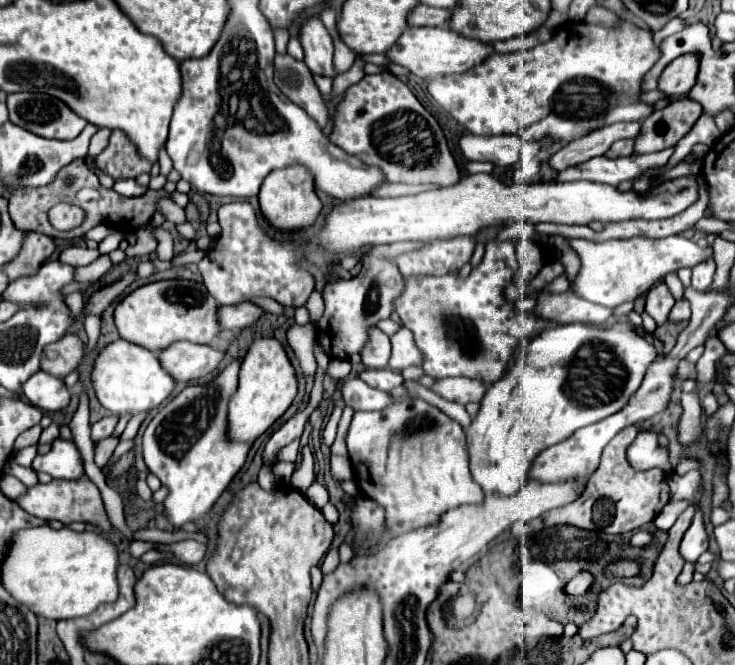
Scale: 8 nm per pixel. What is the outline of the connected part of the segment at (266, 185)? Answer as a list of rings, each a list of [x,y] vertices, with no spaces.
[[[289,167],[289,169],[273,171],[261,185],[259,207],[261,207],[261,215],[265,217],[265,221],[279,231],[307,229],[317,221],[323,209],[319,197],[315,195],[313,177],[303,167]]]

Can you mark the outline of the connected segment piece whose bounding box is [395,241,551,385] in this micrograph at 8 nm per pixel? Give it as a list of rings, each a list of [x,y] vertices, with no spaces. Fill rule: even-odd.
[[[491,241],[485,247],[483,261],[479,263],[479,267],[471,271],[467,279],[459,279],[457,275],[405,279],[405,291],[395,301],[395,313],[401,319],[403,327],[413,331],[415,343],[419,343],[419,349],[425,355],[421,363],[425,375],[431,375],[435,379],[469,377],[469,379],[481,379],[485,385],[491,385],[499,377],[503,377],[507,365],[511,363],[511,357],[515,357],[519,341],[529,341],[535,333],[543,331],[545,327],[551,327],[551,321],[535,319],[533,315],[519,315],[515,305],[503,297],[505,285],[515,279],[517,271],[519,271],[519,259],[515,251],[515,241],[503,241],[503,243]]]

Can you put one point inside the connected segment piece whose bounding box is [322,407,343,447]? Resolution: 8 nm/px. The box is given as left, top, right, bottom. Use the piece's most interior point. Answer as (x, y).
(329, 433)

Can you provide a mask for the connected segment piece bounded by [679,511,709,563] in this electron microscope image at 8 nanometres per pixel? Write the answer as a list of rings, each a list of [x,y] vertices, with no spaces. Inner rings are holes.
[[[697,511],[691,527],[685,531],[683,541],[679,545],[679,555],[683,557],[685,563],[695,563],[699,559],[701,553],[707,551],[707,533],[703,527],[703,519],[701,519],[701,511]]]

